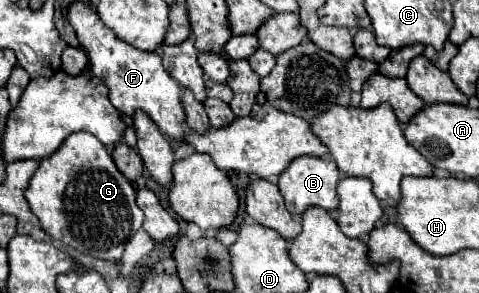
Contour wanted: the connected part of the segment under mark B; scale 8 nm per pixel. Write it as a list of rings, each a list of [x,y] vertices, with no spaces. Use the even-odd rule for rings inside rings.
[[[299,156],[279,174],[279,190],[285,198],[285,206],[289,208],[293,216],[303,214],[309,206],[335,210],[337,208],[337,194],[335,194],[337,182],[339,182],[339,170],[335,162],[329,158],[315,158],[315,156]]]

